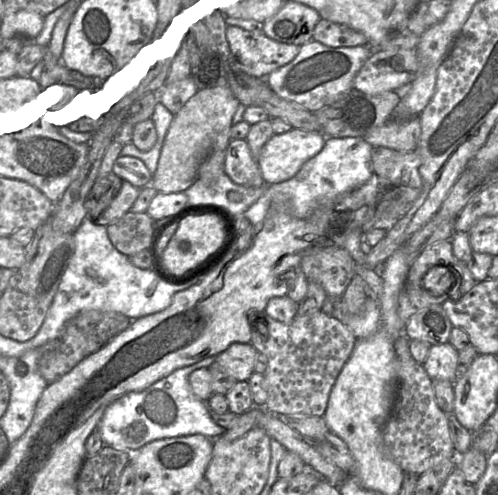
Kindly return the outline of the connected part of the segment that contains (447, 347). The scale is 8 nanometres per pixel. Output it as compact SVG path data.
M449 343L431 345L423 366L431 380L457 379L458 351Z

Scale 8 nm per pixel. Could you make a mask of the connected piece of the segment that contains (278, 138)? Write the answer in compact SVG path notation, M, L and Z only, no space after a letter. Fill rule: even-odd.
M298 128L274 134L257 158L265 184L280 183L295 176L304 163L323 149L326 138L321 132Z

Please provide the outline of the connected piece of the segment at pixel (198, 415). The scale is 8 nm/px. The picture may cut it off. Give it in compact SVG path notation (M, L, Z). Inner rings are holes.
M210 356L177 369L145 390L128 393L111 403L97 426L104 446L137 451L147 443L159 439L200 434L214 440L223 435L226 430L213 421L206 401L195 396L188 381L193 371L207 368L215 360L216 356Z

